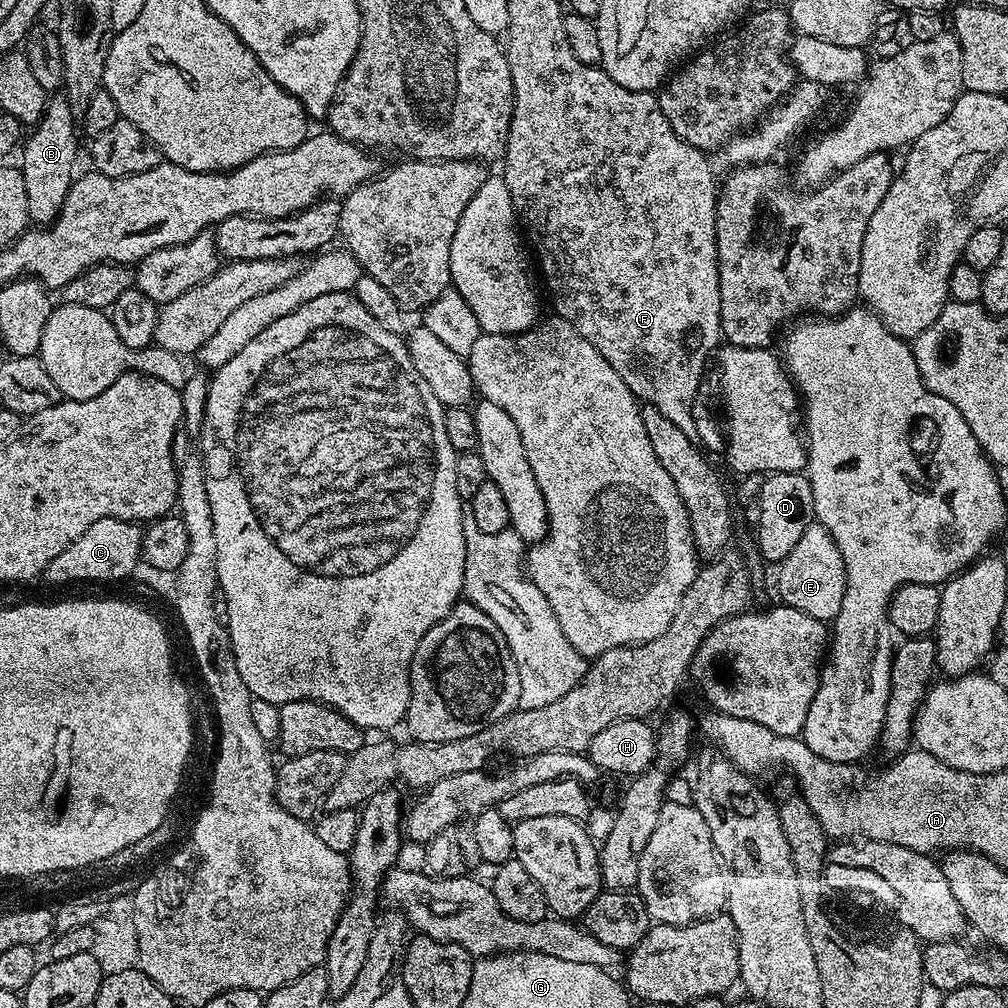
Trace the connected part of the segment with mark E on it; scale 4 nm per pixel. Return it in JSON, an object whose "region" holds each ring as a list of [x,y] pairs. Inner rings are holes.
{"region":[[[811,523],[808,529],[798,538],[794,550],[779,561],[780,573],[776,576],[776,588],[785,605],[794,610],[802,610],[802,614],[810,614],[810,618],[818,618],[825,622],[836,619],[838,610],[842,610],[842,596],[846,594],[846,566],[842,562],[842,554],[838,554],[838,546],[834,538],[818,523]]]}

